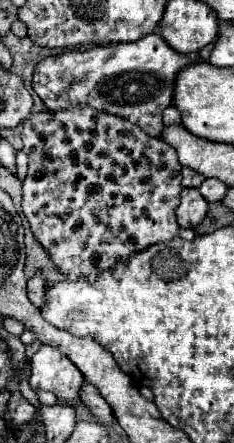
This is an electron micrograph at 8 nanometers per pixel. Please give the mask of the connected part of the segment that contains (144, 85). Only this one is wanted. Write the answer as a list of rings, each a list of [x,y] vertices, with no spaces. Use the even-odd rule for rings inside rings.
[[[153,32],[137,42],[117,42],[83,52],[49,56],[35,66],[33,90],[51,112],[91,106],[99,112],[125,118],[143,128],[149,136],[159,138],[159,132],[163,130],[161,114],[171,104],[175,76],[185,64],[195,60],[199,60],[199,54],[179,54]]]

